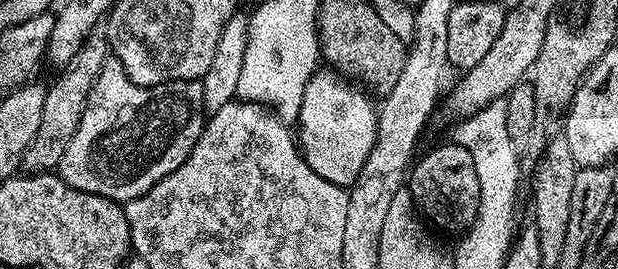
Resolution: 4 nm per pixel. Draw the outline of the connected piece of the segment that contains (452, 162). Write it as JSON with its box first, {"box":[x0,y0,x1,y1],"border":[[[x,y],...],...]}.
{"box":[406,141,480,233],"border":[[[455,141],[447,142],[441,147],[434,148],[433,151],[426,152],[424,156],[421,154],[415,160],[406,187],[412,192],[415,206],[424,215],[428,214],[429,224],[437,223],[444,231],[463,233],[472,226],[478,213],[480,204],[478,169],[474,169],[474,157],[465,147],[458,146]]]}

